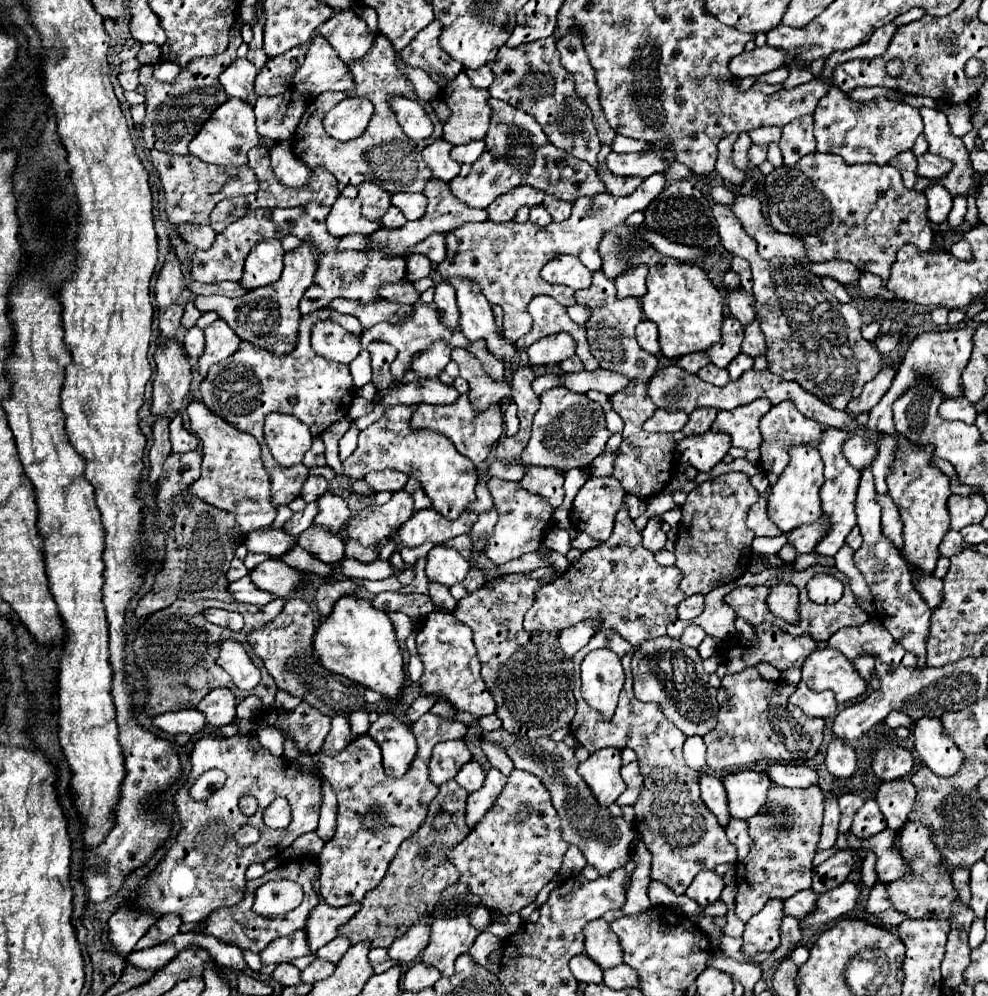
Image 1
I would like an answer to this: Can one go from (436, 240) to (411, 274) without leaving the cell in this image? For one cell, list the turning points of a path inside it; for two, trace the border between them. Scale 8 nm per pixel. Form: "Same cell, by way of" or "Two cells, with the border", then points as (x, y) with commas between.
Two cells, with the border (410, 252), (416, 254), (423, 254), (424, 256), (427, 256), (431, 260), (431, 263), (433, 265)

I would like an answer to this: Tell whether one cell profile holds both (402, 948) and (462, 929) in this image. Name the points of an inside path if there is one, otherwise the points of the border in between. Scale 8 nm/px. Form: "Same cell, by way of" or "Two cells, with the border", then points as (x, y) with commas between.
Two cells, with the border (420, 960), (423, 949), (429, 944), (431, 925), (434, 923), (435, 919)

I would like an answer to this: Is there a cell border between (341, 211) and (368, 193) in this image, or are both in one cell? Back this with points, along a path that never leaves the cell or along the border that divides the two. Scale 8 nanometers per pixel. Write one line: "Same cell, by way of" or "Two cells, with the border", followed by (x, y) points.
Two cells, with the border (358, 197), (361, 200), (362, 214), (366, 216), (368, 220), (373, 220), (374, 222), (381, 222)

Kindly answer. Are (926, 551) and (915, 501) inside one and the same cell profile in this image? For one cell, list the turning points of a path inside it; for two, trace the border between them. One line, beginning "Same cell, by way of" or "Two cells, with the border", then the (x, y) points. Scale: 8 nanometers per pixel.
Same cell, by way of (923, 526)

